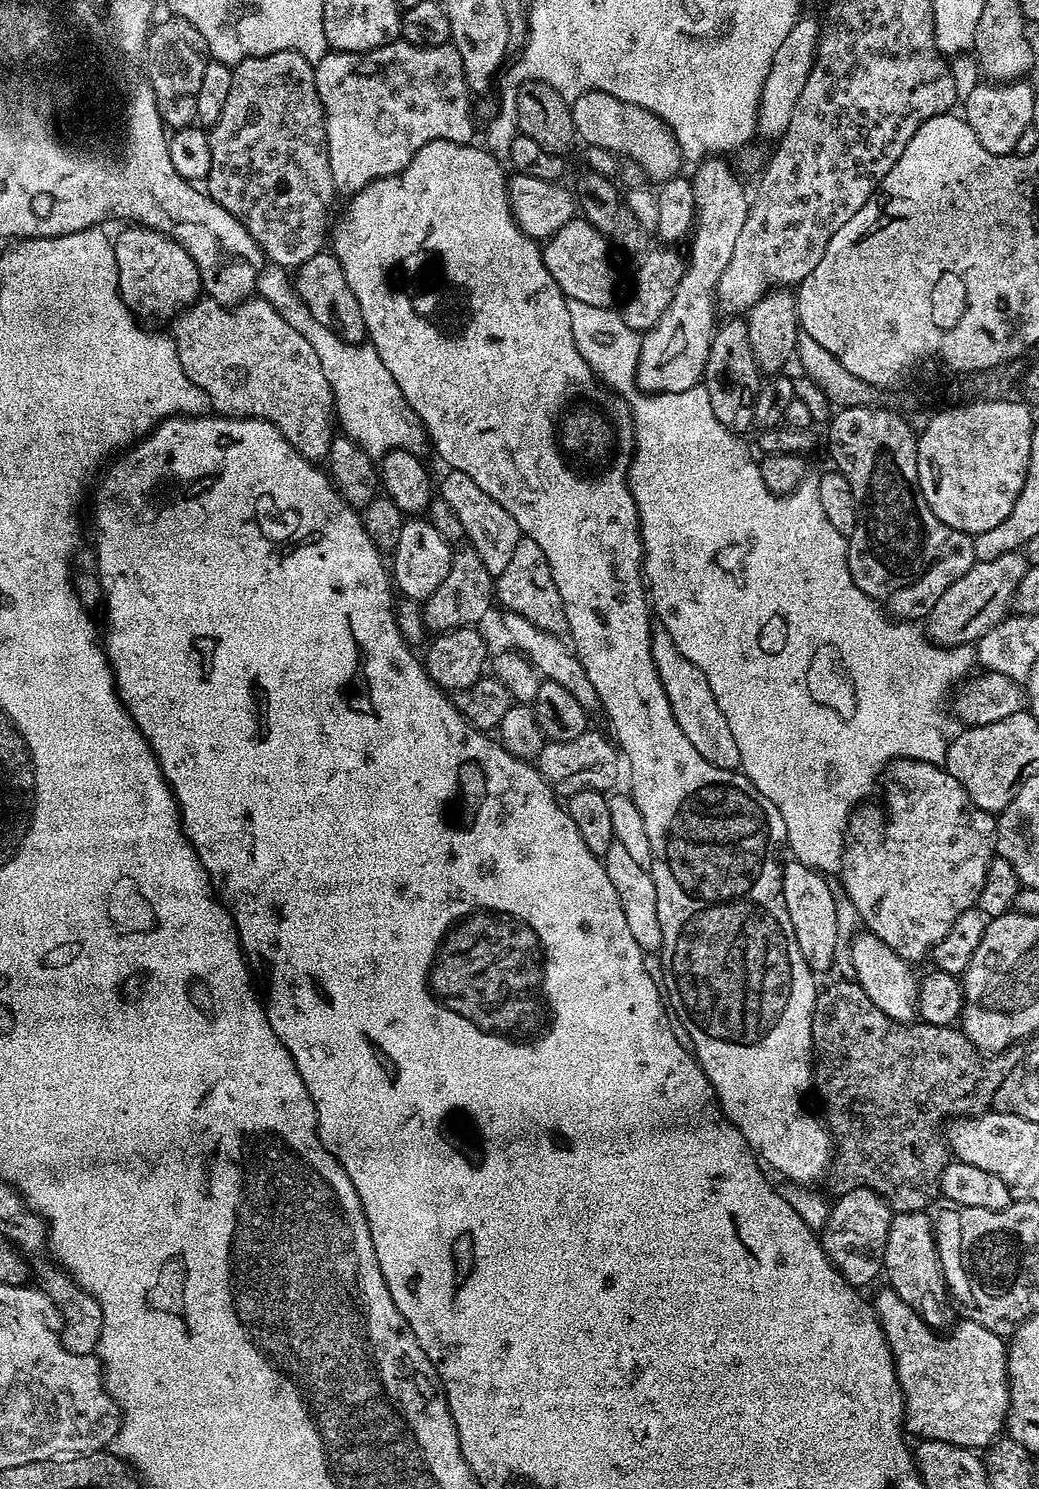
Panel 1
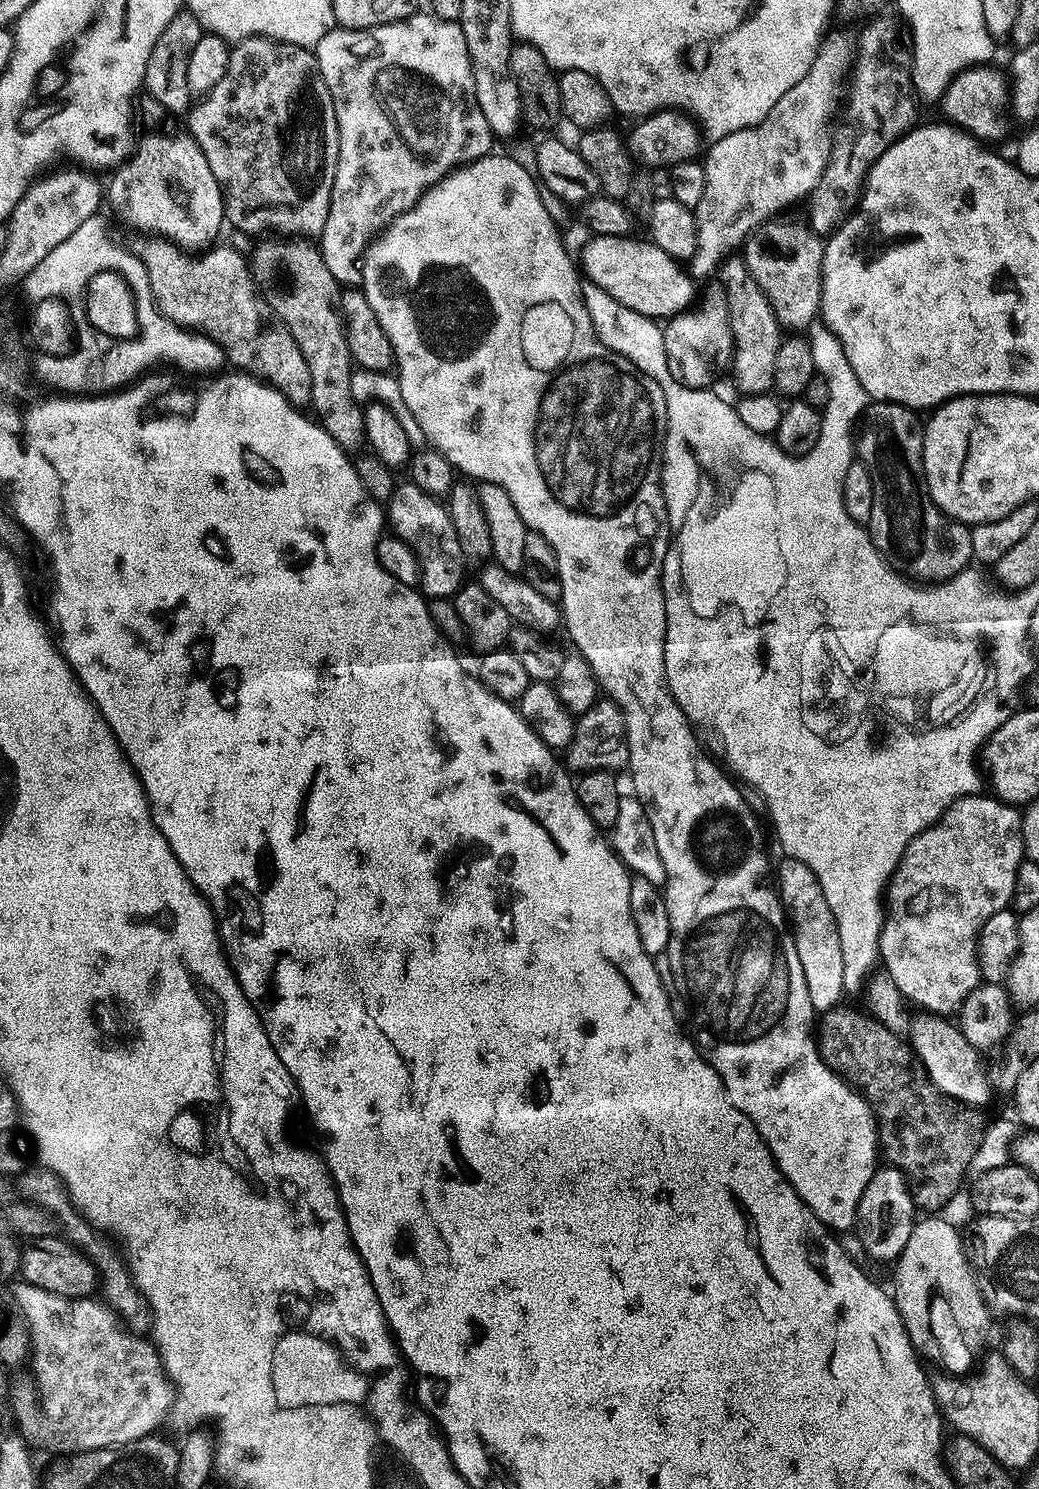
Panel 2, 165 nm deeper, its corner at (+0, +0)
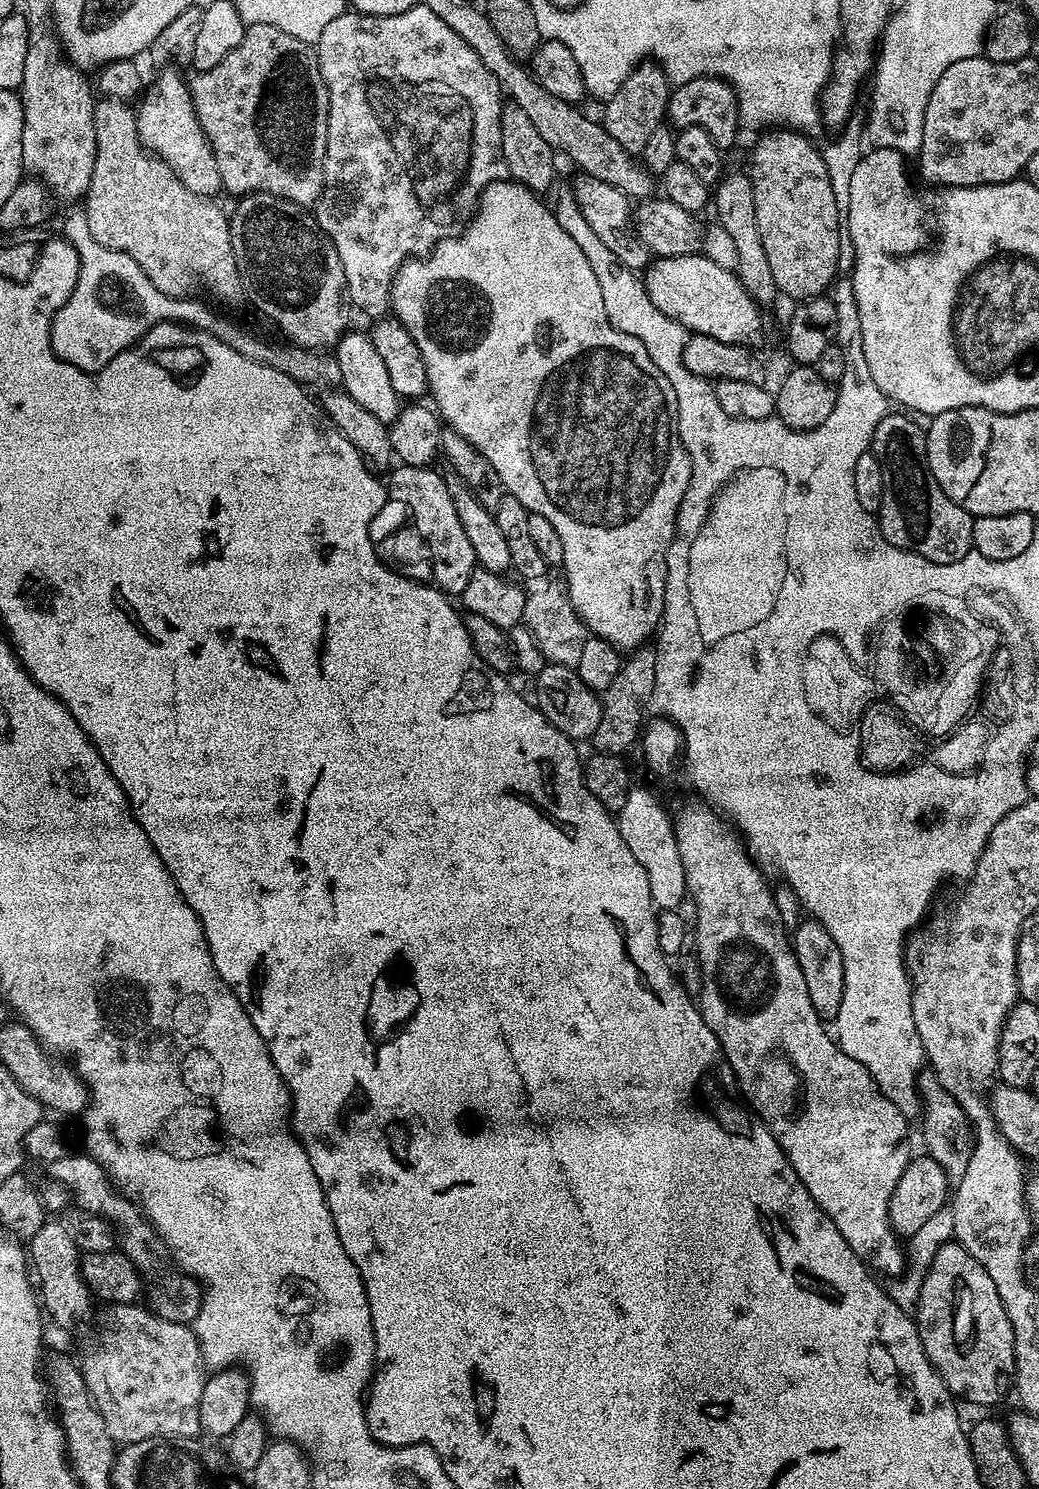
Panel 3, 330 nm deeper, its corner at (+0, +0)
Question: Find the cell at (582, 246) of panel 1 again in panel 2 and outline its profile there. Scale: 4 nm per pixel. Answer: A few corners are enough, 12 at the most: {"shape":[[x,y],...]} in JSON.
{"shape":[[593,235],[587,283],[643,316],[693,303],[693,277],[651,239]]}

